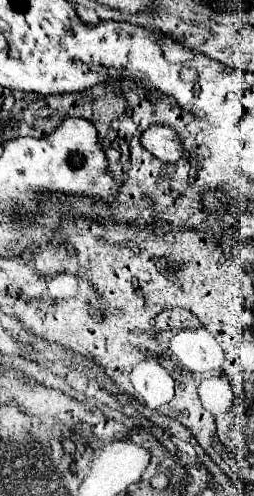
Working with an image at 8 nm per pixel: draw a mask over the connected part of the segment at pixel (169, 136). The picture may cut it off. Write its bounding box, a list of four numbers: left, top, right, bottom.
[142,125,182,161]

